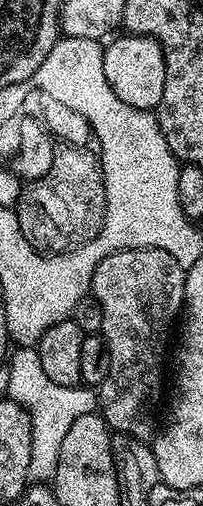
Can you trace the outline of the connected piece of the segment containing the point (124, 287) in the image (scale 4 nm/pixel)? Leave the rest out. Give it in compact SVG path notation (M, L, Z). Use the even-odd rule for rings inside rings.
M118 250L101 260L93 272L89 291L90 297L101 304L103 329L101 337L106 342L108 356L111 357L111 373L97 386L97 402L101 407L103 419L112 431L128 434L144 440L154 439L157 433L155 426L154 406L163 398L163 361L167 358L167 341L171 338L171 325L175 317L180 317L185 303L184 267L169 256L164 250Z

